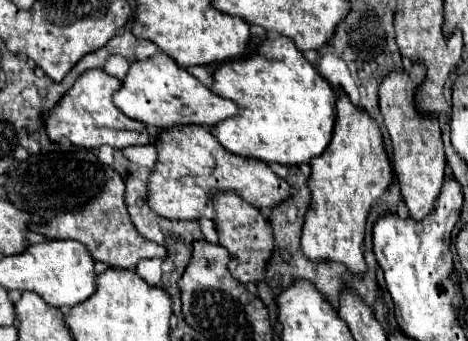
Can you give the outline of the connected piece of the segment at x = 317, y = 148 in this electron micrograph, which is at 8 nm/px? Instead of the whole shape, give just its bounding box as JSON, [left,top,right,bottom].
[210,37,336,165]

